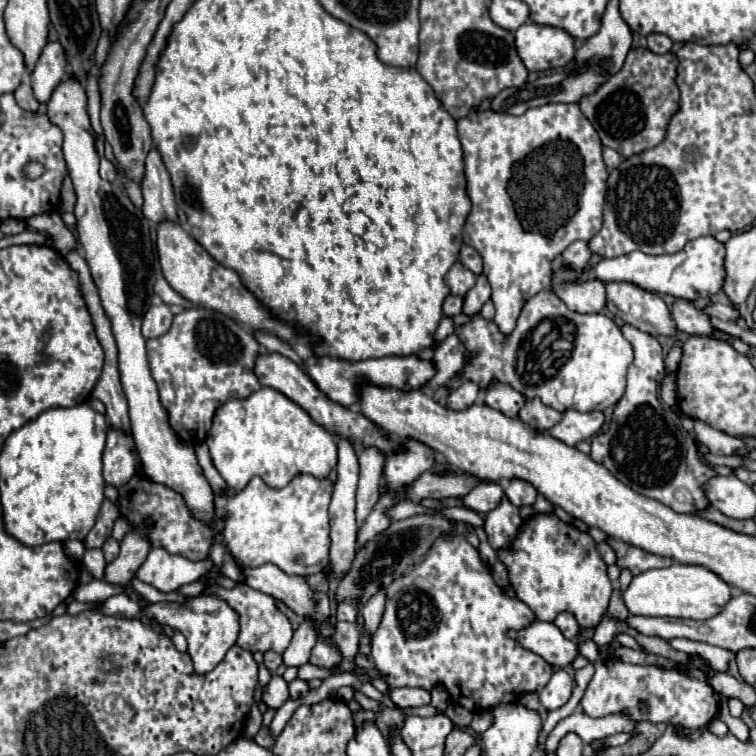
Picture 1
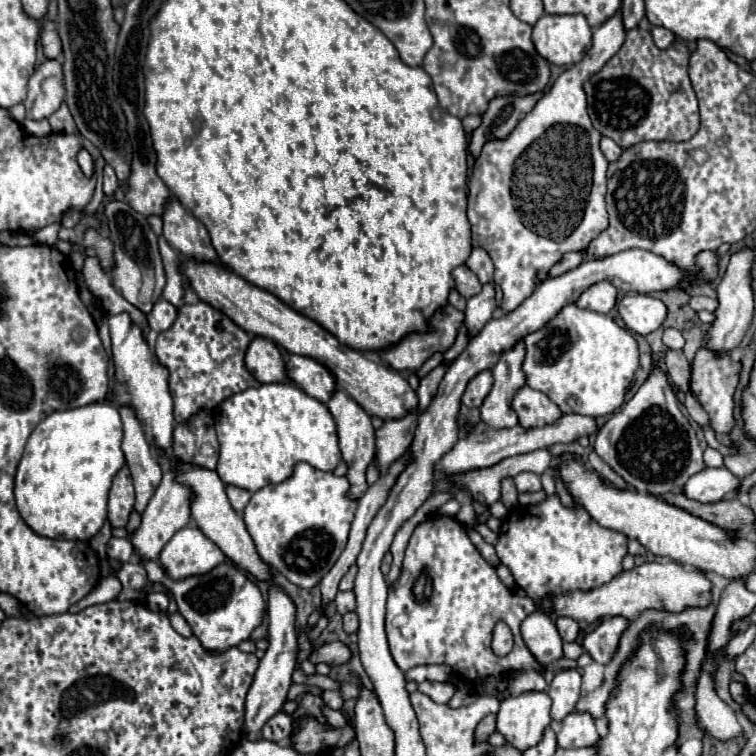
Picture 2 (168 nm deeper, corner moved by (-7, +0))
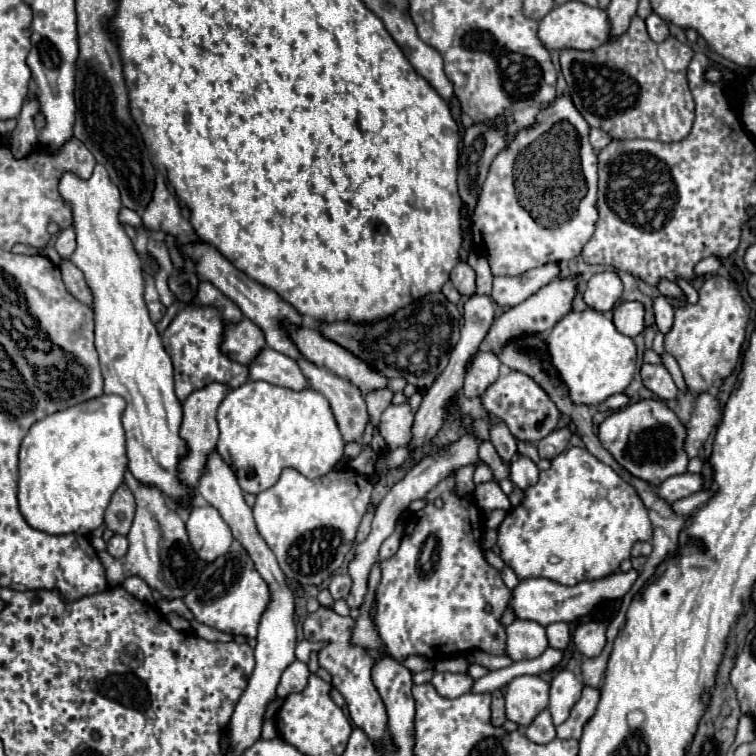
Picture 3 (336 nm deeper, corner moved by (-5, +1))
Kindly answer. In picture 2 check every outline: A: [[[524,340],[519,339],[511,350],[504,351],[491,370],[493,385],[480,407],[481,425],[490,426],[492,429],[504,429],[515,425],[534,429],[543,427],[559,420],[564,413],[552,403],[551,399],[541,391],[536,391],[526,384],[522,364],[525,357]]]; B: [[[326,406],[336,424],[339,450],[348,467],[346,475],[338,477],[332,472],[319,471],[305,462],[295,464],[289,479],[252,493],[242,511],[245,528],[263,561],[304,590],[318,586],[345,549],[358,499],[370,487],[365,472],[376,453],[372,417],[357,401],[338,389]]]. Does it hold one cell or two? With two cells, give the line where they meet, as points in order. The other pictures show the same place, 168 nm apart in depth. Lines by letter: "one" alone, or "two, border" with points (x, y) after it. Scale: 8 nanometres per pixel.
A: two, border (525, 384), (511, 398), (511, 408), (516, 415), (518, 423)
B: two, border (344, 475), (349, 483), (346, 494), (357, 502)

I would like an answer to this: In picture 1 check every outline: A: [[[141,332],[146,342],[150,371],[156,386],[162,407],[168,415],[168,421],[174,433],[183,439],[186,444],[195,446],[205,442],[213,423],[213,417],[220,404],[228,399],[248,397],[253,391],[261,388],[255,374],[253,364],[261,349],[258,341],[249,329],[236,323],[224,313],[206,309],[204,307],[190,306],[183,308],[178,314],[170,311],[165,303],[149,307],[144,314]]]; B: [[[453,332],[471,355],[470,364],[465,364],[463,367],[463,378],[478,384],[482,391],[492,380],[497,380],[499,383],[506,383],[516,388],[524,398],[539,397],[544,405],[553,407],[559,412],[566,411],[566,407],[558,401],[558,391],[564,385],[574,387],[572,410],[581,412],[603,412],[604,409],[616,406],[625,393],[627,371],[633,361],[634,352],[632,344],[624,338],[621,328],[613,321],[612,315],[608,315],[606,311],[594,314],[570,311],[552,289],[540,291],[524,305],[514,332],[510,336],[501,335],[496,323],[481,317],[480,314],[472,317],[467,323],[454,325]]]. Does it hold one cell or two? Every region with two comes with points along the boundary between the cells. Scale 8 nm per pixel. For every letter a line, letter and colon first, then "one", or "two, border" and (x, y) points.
A: two, border (173, 314), (171, 325), (166, 332), (160, 336), (147, 339)
B: one

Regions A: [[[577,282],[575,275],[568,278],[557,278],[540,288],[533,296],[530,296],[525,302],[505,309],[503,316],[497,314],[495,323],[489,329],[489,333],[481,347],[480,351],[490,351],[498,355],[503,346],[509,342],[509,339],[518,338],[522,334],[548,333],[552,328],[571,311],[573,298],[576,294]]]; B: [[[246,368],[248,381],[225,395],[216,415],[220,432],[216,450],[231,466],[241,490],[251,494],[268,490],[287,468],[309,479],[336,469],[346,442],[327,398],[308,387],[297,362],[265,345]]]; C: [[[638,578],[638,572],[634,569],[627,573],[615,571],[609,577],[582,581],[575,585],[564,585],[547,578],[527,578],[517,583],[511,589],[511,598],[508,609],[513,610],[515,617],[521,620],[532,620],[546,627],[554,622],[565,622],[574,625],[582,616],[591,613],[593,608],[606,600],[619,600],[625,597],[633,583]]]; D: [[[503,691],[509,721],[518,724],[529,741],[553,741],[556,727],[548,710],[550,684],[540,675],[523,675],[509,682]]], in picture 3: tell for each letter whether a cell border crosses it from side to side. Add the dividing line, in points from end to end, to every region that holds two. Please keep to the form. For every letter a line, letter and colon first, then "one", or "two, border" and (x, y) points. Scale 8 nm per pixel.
A: one
B: two, border (248, 381), (268, 381), (293, 389), (307, 387)
C: one
D: two, border (547, 707), (534, 718), (522, 729)

